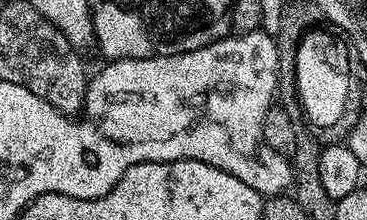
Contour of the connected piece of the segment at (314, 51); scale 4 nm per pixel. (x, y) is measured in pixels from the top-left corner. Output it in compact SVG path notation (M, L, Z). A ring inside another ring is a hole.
M323 28L311 29L303 35L296 48L297 102L299 106L301 104L306 118L319 130L341 120L351 98L348 95L349 56L346 45L341 40L340 43L334 33L331 34Z

